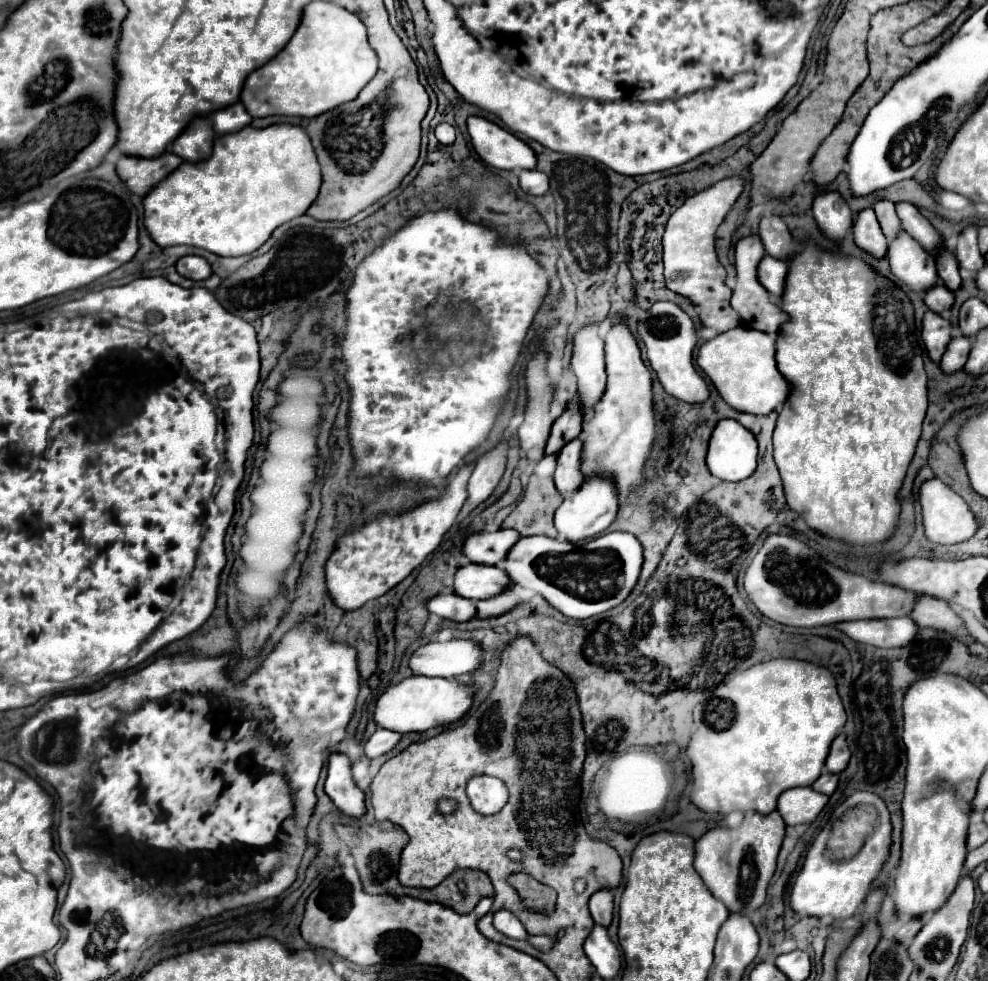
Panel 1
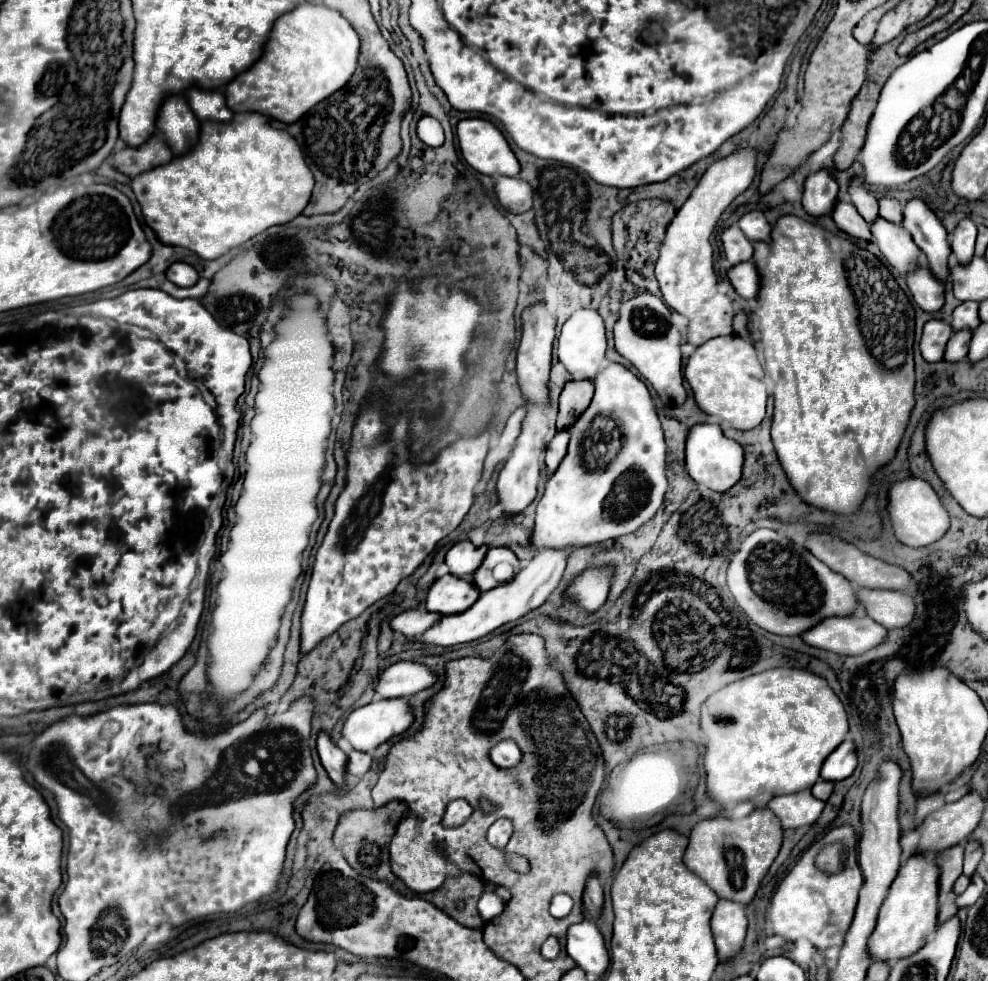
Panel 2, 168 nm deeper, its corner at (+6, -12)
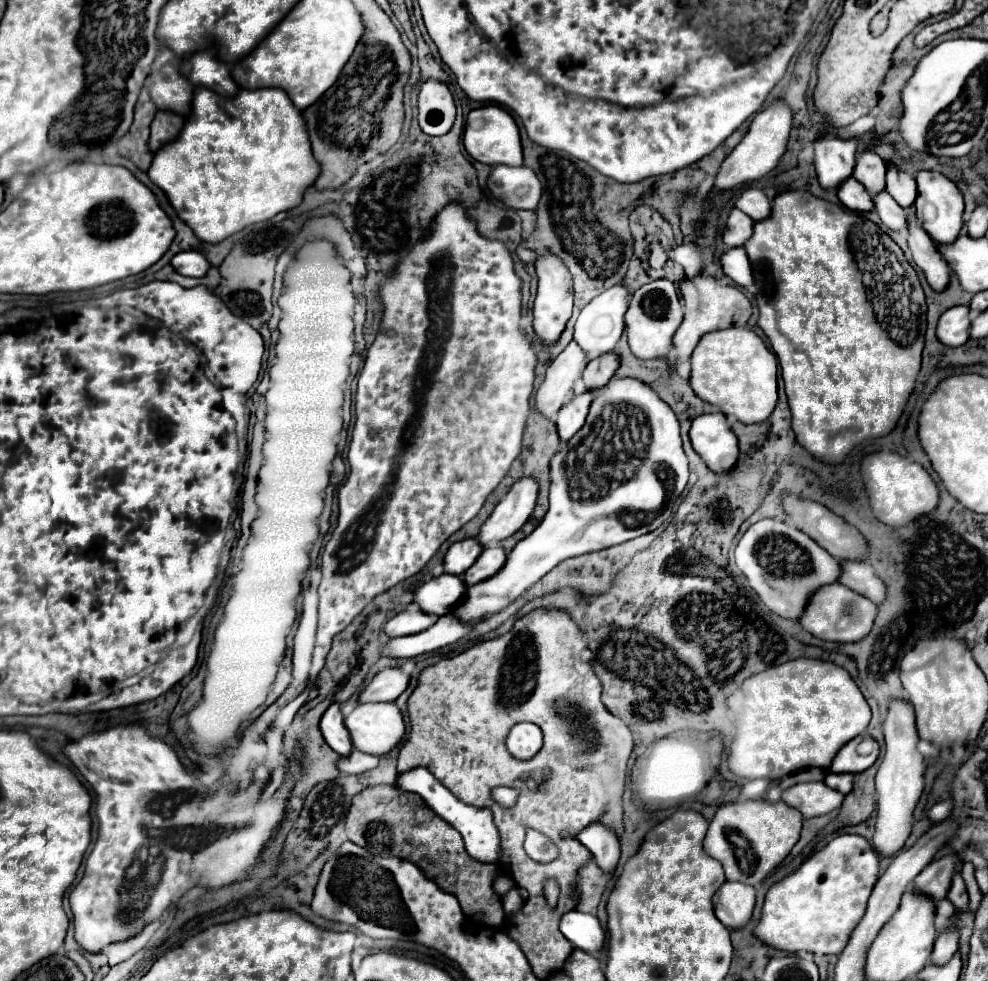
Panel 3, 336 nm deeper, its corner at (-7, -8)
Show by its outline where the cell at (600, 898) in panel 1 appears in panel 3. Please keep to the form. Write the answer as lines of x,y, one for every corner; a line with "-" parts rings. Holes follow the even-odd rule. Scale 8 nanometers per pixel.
593,822
577,836
593,854
597,866
603,872
613,872
619,860
619,838
599,822

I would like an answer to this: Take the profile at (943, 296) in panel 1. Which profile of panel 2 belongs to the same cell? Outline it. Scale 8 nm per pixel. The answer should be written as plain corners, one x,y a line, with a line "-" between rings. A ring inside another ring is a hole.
916,266
906,276
914,302
924,312
938,312
944,306
944,284
926,266

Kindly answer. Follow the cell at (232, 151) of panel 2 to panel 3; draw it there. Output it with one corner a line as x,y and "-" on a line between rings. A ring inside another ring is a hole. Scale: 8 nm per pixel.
197,88
193,112
187,118
179,138
155,152
147,174
151,182
167,194
177,216
181,216
181,220
193,228
199,240
205,240
207,244
219,244
251,224
265,222
279,212
297,208
303,202
307,188
315,184
317,160
313,160
301,112
293,106
283,90
241,88
235,98
227,100
211,90

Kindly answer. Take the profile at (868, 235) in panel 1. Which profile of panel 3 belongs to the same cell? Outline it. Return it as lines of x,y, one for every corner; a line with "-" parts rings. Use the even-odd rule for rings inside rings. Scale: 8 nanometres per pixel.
855,178
845,180
837,188
837,196
839,196
841,204
853,212
871,212
873,210
871,196
867,194
865,188
861,188
861,184

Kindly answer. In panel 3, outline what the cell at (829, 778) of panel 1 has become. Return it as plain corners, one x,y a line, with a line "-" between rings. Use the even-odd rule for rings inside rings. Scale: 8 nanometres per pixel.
827,772
823,782
829,788
833,788
833,790
837,790
841,794
849,794
851,786
853,786
853,776
851,774
833,774
833,772

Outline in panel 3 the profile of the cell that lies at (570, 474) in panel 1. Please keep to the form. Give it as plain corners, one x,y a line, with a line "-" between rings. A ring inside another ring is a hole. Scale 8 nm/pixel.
583,392
583,394
577,394
575,400
569,402
565,408
561,408
557,416
557,430
563,442
567,442
585,424
591,400
593,400
593,392

